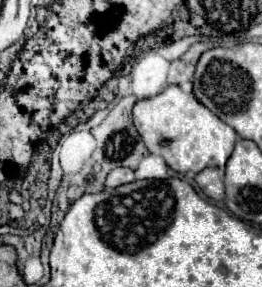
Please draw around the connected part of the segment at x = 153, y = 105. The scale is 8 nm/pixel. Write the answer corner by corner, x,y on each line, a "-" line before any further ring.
170,85
156,97
138,101
132,109
132,120
148,151
164,157
168,167
178,173
200,173
206,167
224,167
238,139
230,125
210,113
210,109
192,93
184,93
178,85

